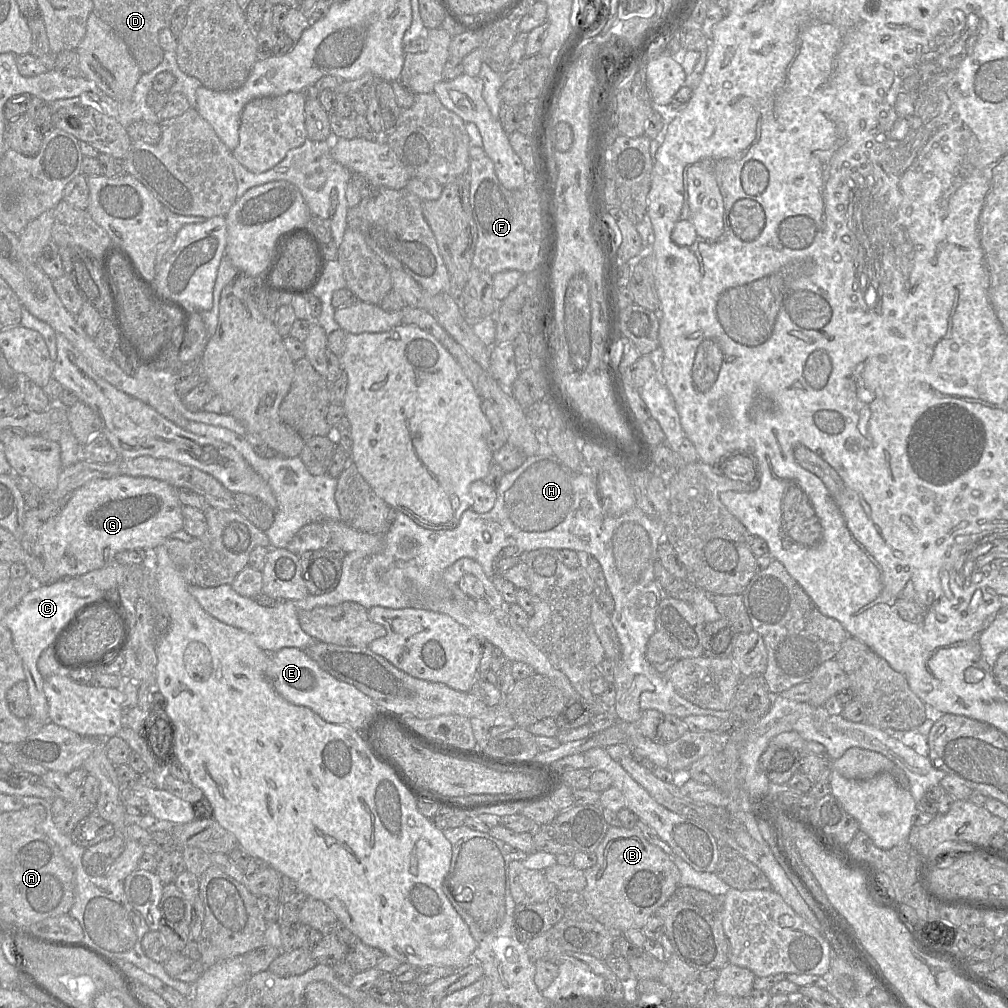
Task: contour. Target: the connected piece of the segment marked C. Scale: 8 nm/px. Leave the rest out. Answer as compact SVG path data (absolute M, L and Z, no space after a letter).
M78 578L61 579L53 583L36 585L20 603L4 617L4 625L10 630L15 651L22 661L25 682L31 701L31 716L40 723L48 723L49 706L44 694L44 678L37 669L41 653L51 648L58 634L76 617L86 605L112 598L93 585L83 583Z

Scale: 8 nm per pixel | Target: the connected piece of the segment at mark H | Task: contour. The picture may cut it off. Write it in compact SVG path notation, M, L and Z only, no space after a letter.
M543 449L543 451L537 455L526 456L525 461L519 468L511 472L506 472L498 488L496 489L496 493L497 493L497 498L496 498L495 504L489 512L478 513L474 511L472 508L467 509L466 511L463 512L458 525L454 529L449 529L449 530L426 529L418 525L413 519L411 519L408 515L404 514L403 512L396 511L395 519L393 523L391 524L389 530L384 534L384 548L380 552L374 555L371 555L369 557L364 557L364 558L367 558L369 560L371 559L372 569L374 570L374 572L376 572L376 576L379 576L380 579L381 579L381 574L386 572L388 569L399 568L399 574L403 573L409 579L409 581L411 582L411 585L416 589L418 593L421 593L422 596L454 598L451 595L450 590L447 588L447 586L443 582L443 572L445 571L446 568L451 566L454 562L456 562L460 558L468 557L468 558L474 559L481 565L485 574L489 578L493 578L495 575L495 571L493 568L493 561L497 556L499 556L500 550L506 546L516 546L522 553L530 552L532 550L536 550L539 548L553 548L557 550L571 549L577 552L588 553L592 555L600 563L601 568L603 570L607 587L609 588L612 594L613 600L614 600L614 609L610 615L610 618L616 630L619 643L620 643L620 659L634 675L645 675L654 686L653 691L644 691L641 693L640 700L639 700L641 709L643 711L648 710L648 709L655 709L659 711L660 713L662 713L663 715L673 715L680 719L684 719L685 717L690 716L690 715L709 715L709 716L717 717L721 720L732 720L732 713L730 710L720 711L720 710L702 708L689 702L684 697L679 695L677 691L675 690L674 686L672 685L672 683L665 677L664 675L665 673L658 672L654 668L654 666L648 661L646 657L646 646L647 646L648 640L652 636L652 634L657 630L657 627L656 627L657 607L664 596L664 593L662 589L660 588L659 582L657 581L654 575L654 563L657 560L657 548L660 542L662 542L664 538L664 524L651 519L640 508L636 506L618 517L612 517L608 515L603 509L603 505L599 498L597 485L596 485L593 475L588 470L572 470L571 468L566 466L551 450L547 450L547 449Z

